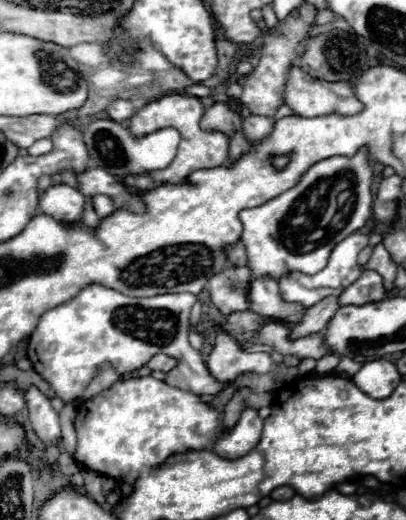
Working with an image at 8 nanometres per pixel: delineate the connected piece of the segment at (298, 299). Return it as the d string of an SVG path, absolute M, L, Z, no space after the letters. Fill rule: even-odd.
M352 233L348 235L344 241L340 241L332 255L328 265L316 273L316 275L302 275L302 273L290 273L288 277L282 277L280 283L280 295L286 303L298 303L302 307L312 307L314 303L318 303L320 299L328 297L328 295L340 295L348 285L352 285L360 275L362 275L362 267L358 265L358 253L360 249L364 249L368 245L368 235L364 233Z

